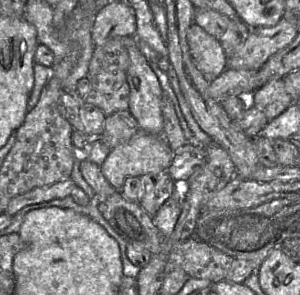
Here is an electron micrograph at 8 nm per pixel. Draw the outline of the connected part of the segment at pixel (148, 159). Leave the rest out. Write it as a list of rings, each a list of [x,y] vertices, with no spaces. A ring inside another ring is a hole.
[[[140,130],[130,140],[110,151],[101,165],[101,170],[109,184],[120,190],[127,178],[167,170],[174,154],[175,151],[169,146],[164,134],[152,135]]]

